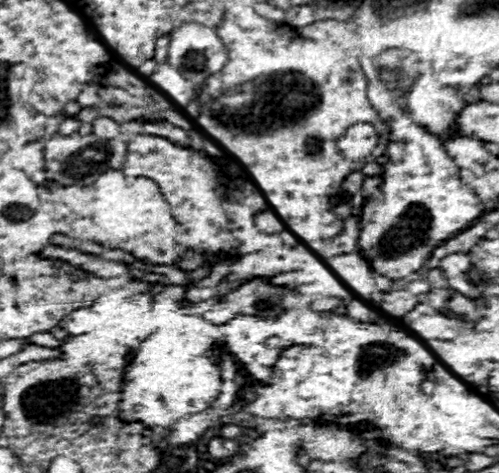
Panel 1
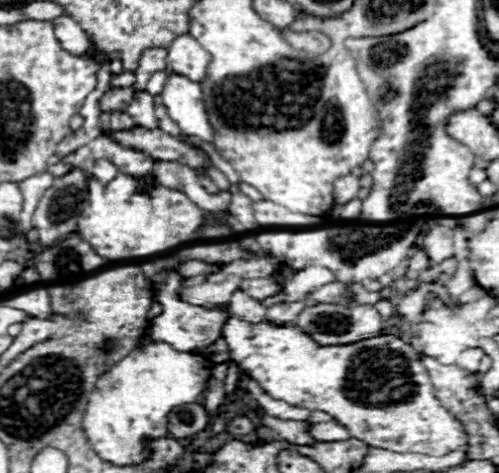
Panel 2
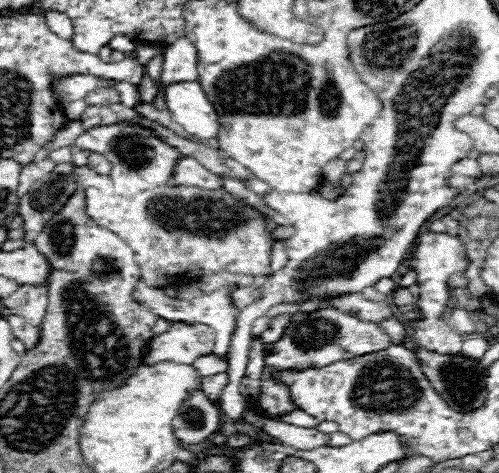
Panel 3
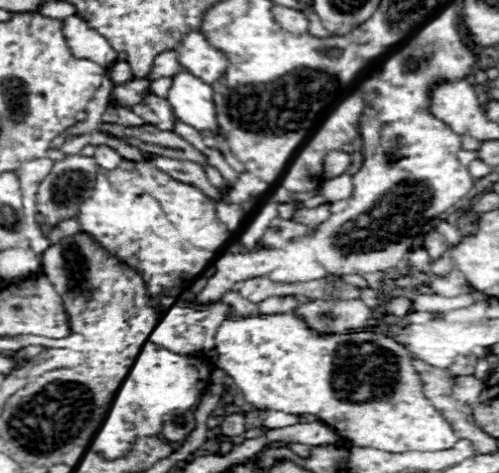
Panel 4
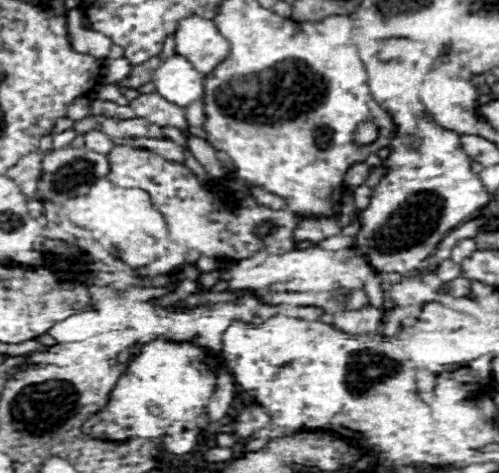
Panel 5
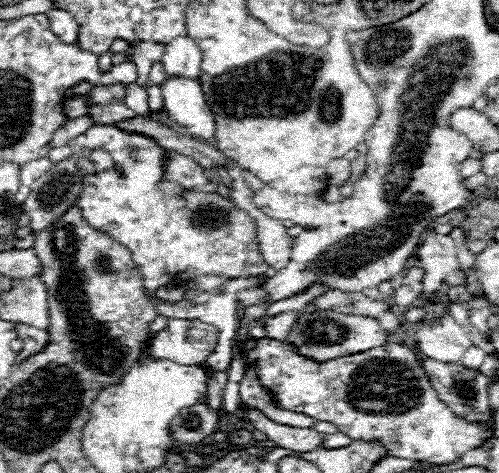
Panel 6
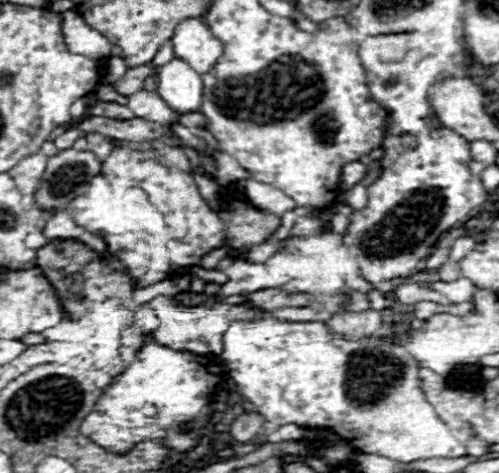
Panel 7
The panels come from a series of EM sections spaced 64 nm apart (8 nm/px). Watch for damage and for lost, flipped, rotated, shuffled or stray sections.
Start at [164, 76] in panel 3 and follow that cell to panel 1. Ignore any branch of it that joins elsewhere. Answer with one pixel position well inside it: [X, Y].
[199, 51]

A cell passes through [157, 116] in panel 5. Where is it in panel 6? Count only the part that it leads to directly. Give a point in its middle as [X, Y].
[137, 97]

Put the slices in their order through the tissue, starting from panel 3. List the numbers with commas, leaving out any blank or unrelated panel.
3, 6, 2, 4, 7, 5, 1

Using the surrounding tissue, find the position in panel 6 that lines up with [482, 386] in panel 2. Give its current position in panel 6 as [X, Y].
[483, 390]

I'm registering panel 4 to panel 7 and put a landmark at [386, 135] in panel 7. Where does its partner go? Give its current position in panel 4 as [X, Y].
[372, 124]

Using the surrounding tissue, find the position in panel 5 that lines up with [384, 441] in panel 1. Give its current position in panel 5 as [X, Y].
[378, 449]

